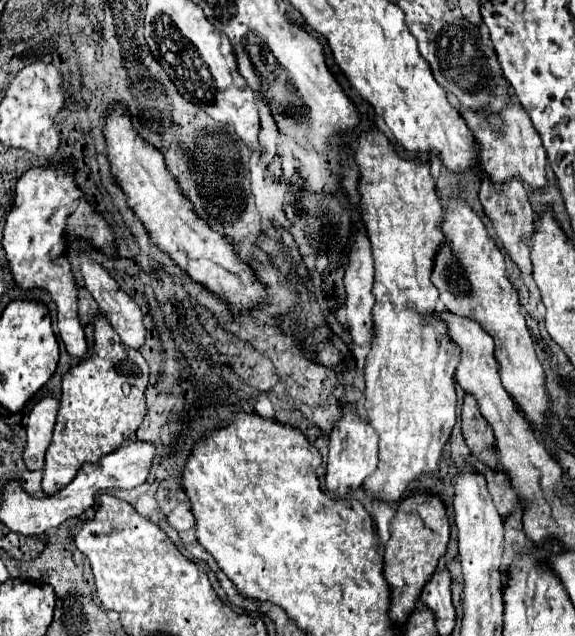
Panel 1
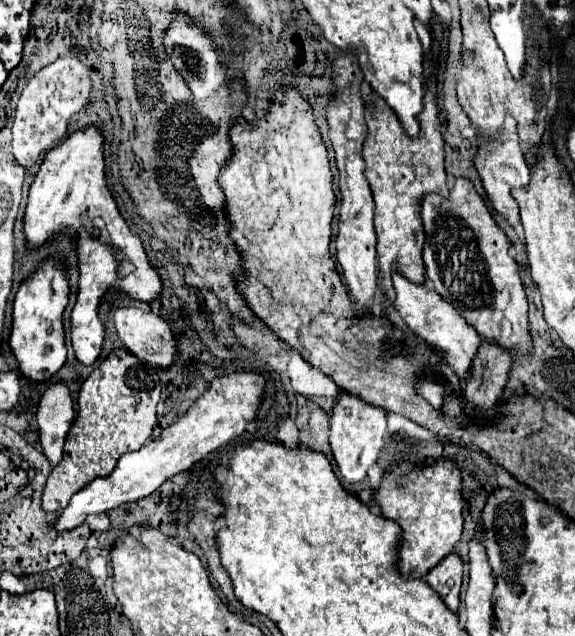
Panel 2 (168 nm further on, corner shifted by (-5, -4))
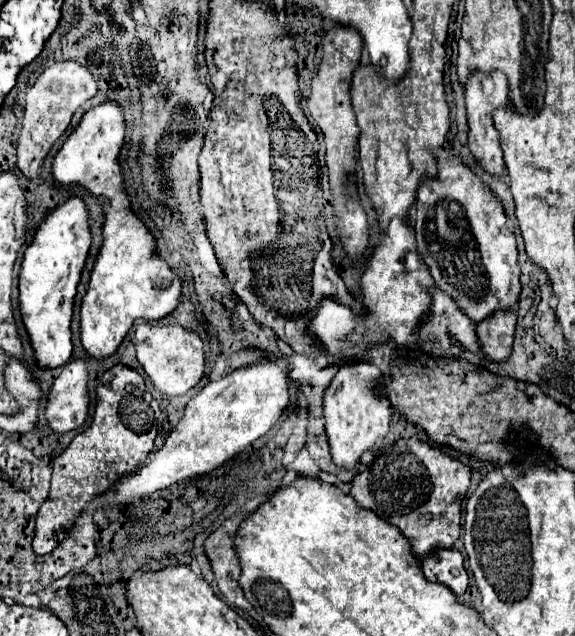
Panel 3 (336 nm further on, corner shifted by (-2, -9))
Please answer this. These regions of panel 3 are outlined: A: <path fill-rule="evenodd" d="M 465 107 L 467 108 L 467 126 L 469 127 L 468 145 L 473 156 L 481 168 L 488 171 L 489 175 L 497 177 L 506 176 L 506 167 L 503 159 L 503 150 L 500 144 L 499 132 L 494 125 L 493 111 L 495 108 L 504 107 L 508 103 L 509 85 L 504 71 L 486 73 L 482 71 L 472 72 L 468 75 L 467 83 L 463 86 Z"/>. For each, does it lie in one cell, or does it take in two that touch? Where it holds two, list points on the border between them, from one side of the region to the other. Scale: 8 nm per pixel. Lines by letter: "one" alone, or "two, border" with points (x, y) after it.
A: one

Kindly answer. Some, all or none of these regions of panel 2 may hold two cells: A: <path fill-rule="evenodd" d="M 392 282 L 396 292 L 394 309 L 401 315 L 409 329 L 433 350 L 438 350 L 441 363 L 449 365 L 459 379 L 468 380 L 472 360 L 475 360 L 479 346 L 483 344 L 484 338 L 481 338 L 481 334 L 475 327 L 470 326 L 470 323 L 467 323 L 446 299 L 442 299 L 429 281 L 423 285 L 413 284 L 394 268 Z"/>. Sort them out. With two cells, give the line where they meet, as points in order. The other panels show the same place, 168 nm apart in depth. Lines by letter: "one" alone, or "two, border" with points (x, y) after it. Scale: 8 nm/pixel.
A: one

